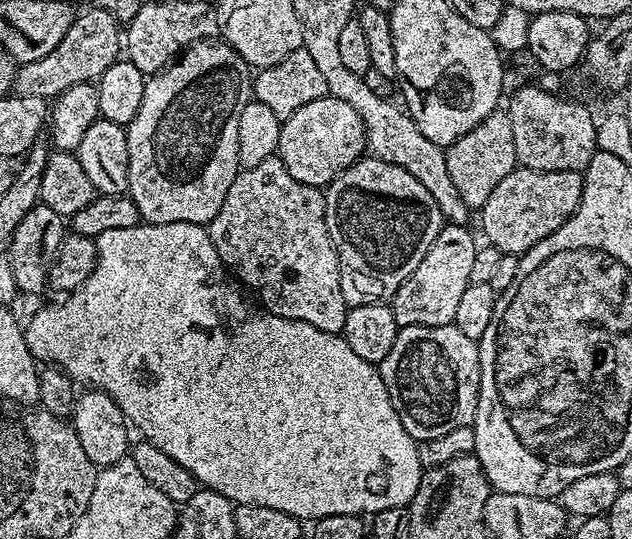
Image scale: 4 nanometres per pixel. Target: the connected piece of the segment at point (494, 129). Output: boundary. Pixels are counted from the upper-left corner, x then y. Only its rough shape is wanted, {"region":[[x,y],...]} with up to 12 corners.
{"region":[[492,112],[445,149],[470,210],[518,167],[519,134]]}

